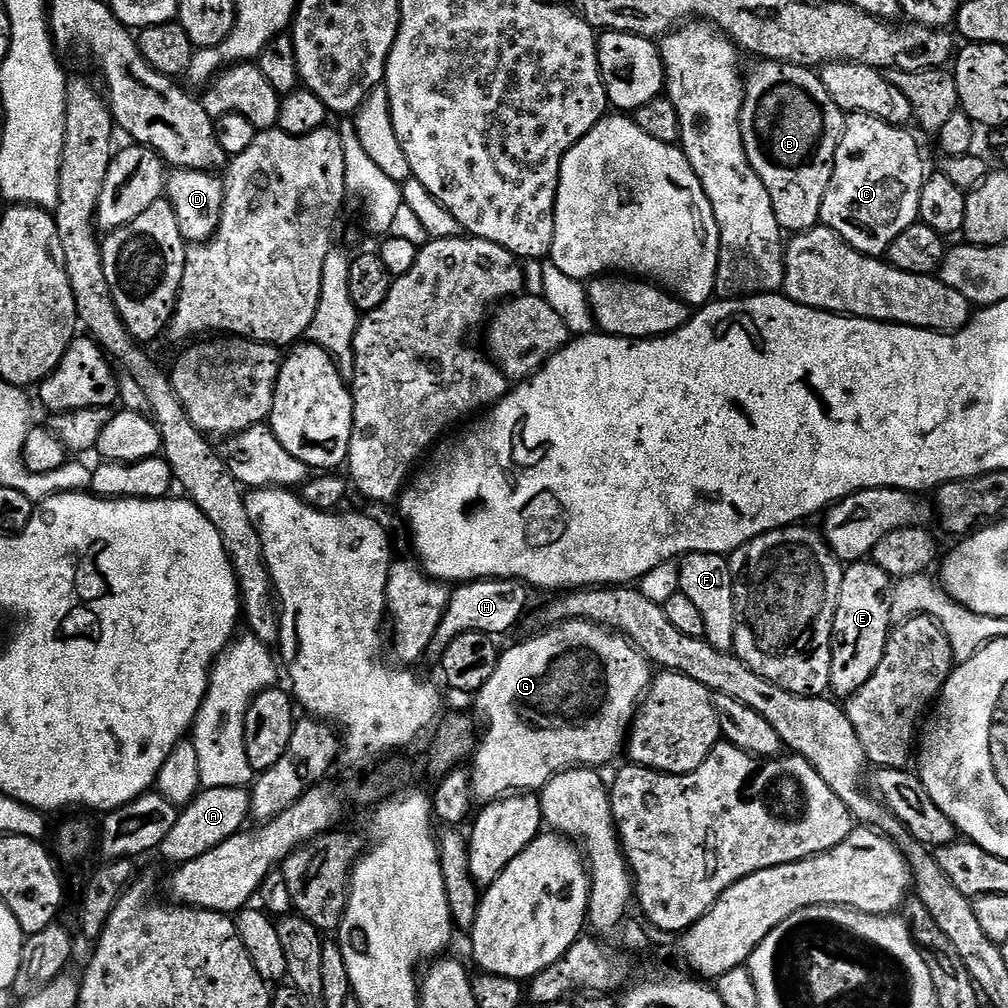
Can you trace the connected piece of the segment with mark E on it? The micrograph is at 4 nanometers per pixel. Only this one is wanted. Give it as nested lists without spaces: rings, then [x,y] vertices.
[[[857,562],[845,567],[832,627],[828,686],[833,697],[855,696],[858,690],[862,690],[862,686],[866,686],[866,682],[870,682],[870,674],[878,670],[878,662],[882,662],[882,654],[886,650],[888,633],[894,627],[892,604],[888,601],[888,587],[891,584],[894,584],[893,577],[871,562]]]

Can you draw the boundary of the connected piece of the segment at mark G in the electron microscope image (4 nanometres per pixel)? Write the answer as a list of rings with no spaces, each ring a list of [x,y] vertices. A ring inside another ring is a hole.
[[[566,620],[547,629],[541,636],[532,636],[529,640],[524,640],[521,644],[516,644],[513,648],[504,648],[499,653],[499,660],[494,674],[490,675],[489,681],[481,686],[479,692],[475,693],[476,708],[480,711],[480,716],[488,720],[488,725],[482,728],[482,735],[470,757],[470,771],[472,774],[471,795],[480,799],[481,805],[490,804],[501,796],[509,794],[532,794],[541,788],[545,788],[555,776],[560,772],[566,772],[569,768],[591,768],[593,770],[603,769],[603,764],[608,764],[616,755],[621,755],[626,744],[632,718],[636,714],[636,709],[640,707],[640,701],[644,699],[644,693],[648,690],[648,685],[652,682],[654,675],[653,665],[646,657],[635,648],[629,640],[624,639],[619,632],[611,632],[608,628],[603,628],[590,620]]]

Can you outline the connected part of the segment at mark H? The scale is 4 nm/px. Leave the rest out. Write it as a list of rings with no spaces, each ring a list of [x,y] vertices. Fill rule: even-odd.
[[[474,580],[453,587],[446,614],[438,626],[438,634],[434,634],[431,651],[444,653],[459,635],[470,631],[485,632],[486,635],[500,638],[503,632],[510,631],[523,618],[528,608],[528,595],[529,589],[518,580]]]

